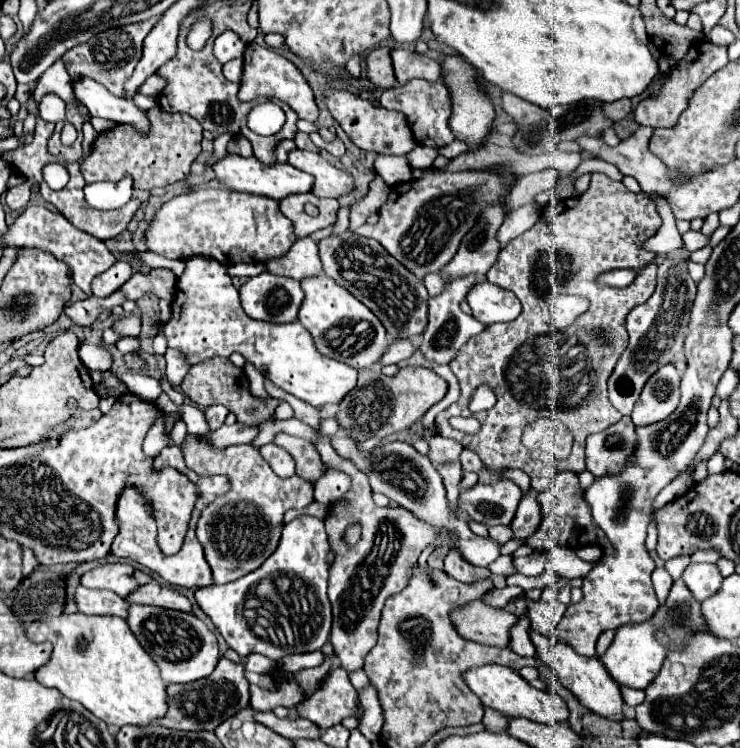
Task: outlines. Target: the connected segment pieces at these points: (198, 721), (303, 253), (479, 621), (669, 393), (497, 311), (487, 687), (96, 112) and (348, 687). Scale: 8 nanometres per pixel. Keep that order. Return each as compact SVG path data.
M221 657L213 675L207 679L199 679L189 685L169 685L169 711L167 719L161 719L159 723L171 729L183 729L183 731L201 731L207 727L215 727L223 721L223 717L233 715L233 711L241 711L243 707L251 707L249 703L249 681L245 677L243 663L231 663L229 659Z
M309 237L297 239L285 257L265 261L265 265L271 273L275 273L279 277L291 277L297 281L323 273L317 243Z
M481 599L451 611L451 623L463 639L493 647L509 645L509 629L515 625L515 621L515 615L489 607Z
M669 363L661 367L643 387L639 401L633 407L631 419L635 427L651 425L667 419L679 405L679 373Z
M479 281L469 291L467 303L473 309L473 317L483 325L513 321L521 313L519 299L511 291L499 289L489 281Z
M501 665L475 667L475 669L469 669L463 679L469 685L469 689L481 699L481 703L485 707L495 709L509 719L525 717L525 719L531 719L531 721L537 721L537 723L547 723L547 725L559 725L559 723L569 719L569 709L567 709L563 699L559 699L551 691L535 689L523 677L519 677L519 673L515 673L507 667L501 667Z
M77 79L73 87L77 99L89 109L93 117L103 117L115 123L127 123L141 133L149 133L151 123L147 119L147 113L137 109L133 101L111 95L103 85L93 79Z
M339 667L329 671L327 681L309 699L305 699L303 705L295 705L293 711L325 731L331 725L341 723L345 717L357 717L357 707L357 691L353 689L347 671Z

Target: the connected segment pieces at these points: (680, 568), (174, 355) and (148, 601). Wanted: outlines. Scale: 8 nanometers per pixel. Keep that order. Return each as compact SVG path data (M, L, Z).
M681 555L681 557L675 557L675 559L669 559L669 561L665 563L665 569L669 571L669 575L671 575L673 579L679 579L679 577L683 575L683 571L687 569L687 565L689 565L689 557Z
M171 347L165 351L165 359L167 359L167 369L165 369L167 379L173 387L179 387L191 365L187 363L187 357L183 357L183 351L175 351Z
M151 581L149 585L139 587L135 593L131 593L127 599L127 603L139 603L139 605L155 605L155 607L163 607L163 609L175 609L175 611L183 611L183 613L191 613L191 601L177 593L175 589L159 583L159 581Z

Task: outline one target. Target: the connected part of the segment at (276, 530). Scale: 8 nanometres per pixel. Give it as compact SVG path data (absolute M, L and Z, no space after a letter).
M187 435L187 443L183 447L183 455L185 455L185 463L189 469L193 469L197 475L225 475L231 483L231 489L227 491L227 495L217 497L213 503L209 503L203 511L201 517L197 521L197 539L203 545L205 551L205 559L213 571L213 583L215 585L223 585L227 581L235 581L247 573L251 573L253 569L261 567L263 561L277 549L279 539L281 539L281 529L283 529L283 515L285 511L293 509L299 505L299 509L307 507L309 503L315 501L313 497L313 485L297 475L281 479L273 473L273 469L269 467L269 463L261 457L259 449L255 449L253 445L233 445L227 449L213 449L207 447L207 443L203 443L203 439L191 439L191 435Z

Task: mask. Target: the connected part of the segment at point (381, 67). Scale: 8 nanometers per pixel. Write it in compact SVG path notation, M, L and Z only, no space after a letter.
M379 45L379 47L375 47L375 51L371 51L367 55L367 71L369 71L367 79L383 91L397 85L397 79L393 75L389 45Z

